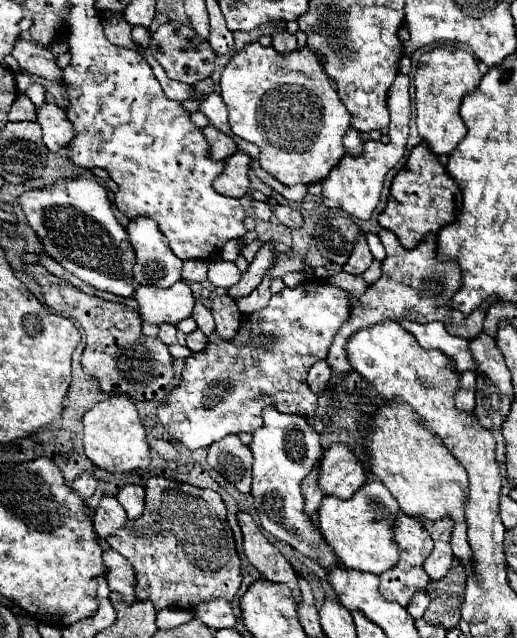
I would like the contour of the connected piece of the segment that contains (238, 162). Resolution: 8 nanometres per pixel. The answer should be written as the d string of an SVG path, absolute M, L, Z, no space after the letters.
M244 152L232 154L228 160L224 160L224 172L214 180L214 190L222 196L242 198L248 192L248 170L250 170L250 156Z

